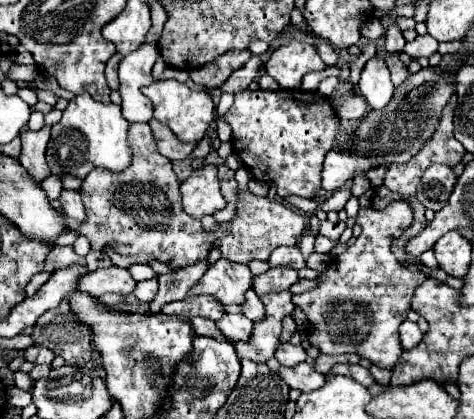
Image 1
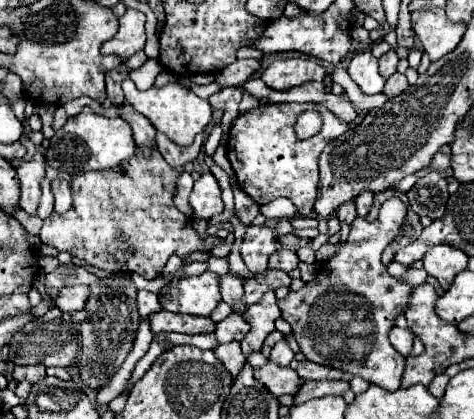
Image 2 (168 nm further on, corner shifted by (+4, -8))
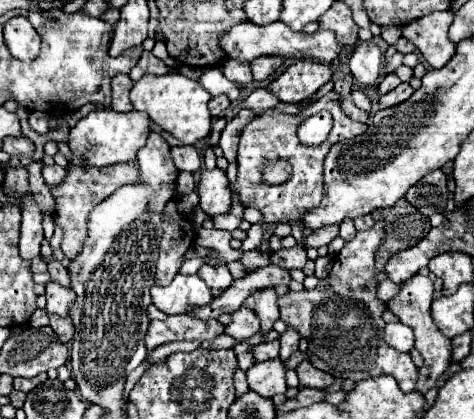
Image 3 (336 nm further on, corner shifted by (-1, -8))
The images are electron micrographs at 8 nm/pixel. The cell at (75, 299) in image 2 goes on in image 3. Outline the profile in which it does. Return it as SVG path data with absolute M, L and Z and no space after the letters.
M48 282L46 284L46 312L48 314L58 314L58 316L66 316L68 308L72 304L72 300L76 298L74 292L70 288L64 288L56 282Z

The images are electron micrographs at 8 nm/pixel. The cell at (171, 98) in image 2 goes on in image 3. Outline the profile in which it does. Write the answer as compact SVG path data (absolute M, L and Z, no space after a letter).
M168 72L164 76L144 74L142 80L138 80L130 90L130 100L136 110L148 112L152 122L156 122L160 128L164 128L184 144L194 144L210 134L212 116L206 106L210 94L198 80L190 80L180 72Z

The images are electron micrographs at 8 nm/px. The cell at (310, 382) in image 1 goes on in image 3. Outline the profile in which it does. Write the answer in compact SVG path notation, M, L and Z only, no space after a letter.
M266 360L266 362L256 362L252 368L248 368L246 380L250 390L258 392L264 398L272 398L274 394L286 392L284 374L286 370L280 360Z

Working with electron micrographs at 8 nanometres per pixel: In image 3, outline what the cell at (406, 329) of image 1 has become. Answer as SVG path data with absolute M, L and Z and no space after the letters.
M402 322L386 324L384 326L384 342L400 352L410 352L414 348L414 332L410 326L404 326Z

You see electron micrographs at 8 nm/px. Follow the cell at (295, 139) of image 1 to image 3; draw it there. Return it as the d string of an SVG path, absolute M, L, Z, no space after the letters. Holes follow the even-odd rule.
M332 90L328 92L322 100L310 104L306 110L302 110L296 116L290 114L278 114L274 110L266 110L262 114L258 114L242 132L240 136L240 148L238 148L238 176L234 182L234 194L238 198L238 202L248 208L254 206L256 210L262 212L262 222L266 224L278 224L278 222L298 222L300 216L312 208L316 208L322 200L322 192L324 192L324 158L328 154L328 150L340 142L340 140L352 140L356 136L362 136L366 132L366 124L362 122L354 122L350 120L342 106L340 106L340 96ZM320 110L328 110L334 116L334 128L330 132L330 136L318 146L304 146L300 144L296 130L300 126L300 122ZM278 158L284 158L292 164L292 178L286 184L280 186L266 186L262 182L262 168Z

